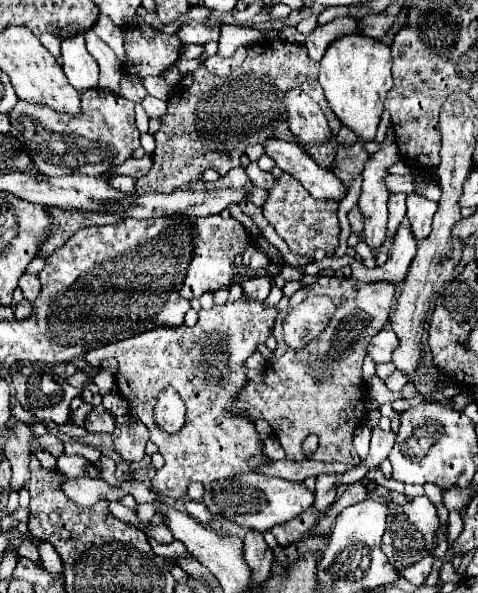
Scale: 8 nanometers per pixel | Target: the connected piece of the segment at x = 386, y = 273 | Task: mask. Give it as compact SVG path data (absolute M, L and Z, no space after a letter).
M407 220L401 222L393 246L389 248L389 258L383 266L377 266L375 270L363 270L361 262L357 260L355 264L351 262L353 268L353 278L361 280L361 282L373 282L373 280L383 280L383 282L391 282L391 284L399 284L407 270L411 260L415 258L417 252L417 238L413 238L410 223Z

